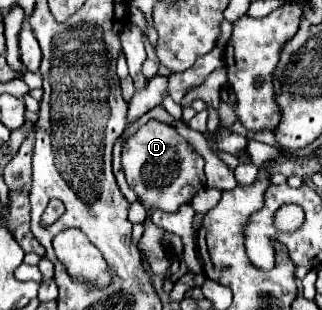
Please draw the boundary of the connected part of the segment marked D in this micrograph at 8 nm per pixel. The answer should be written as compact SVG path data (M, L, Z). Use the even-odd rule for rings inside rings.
M151 120L125 140L123 146L123 170L129 186L141 198L145 208L159 206L167 212L177 212L179 206L189 204L197 190L205 188L205 160L183 140L171 126Z

